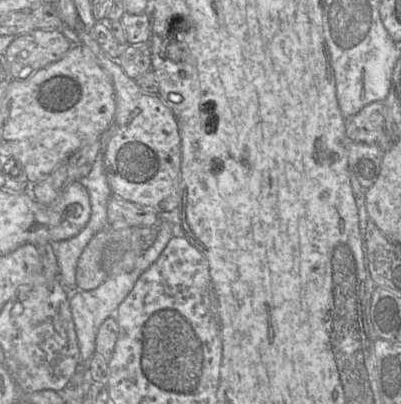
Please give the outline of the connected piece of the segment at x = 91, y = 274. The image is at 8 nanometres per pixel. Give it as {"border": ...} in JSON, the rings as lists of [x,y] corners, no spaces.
{"border":[[[109,227],[97,232],[81,253],[76,268],[78,290],[94,290],[107,278],[103,268],[103,252],[108,239]]]}

